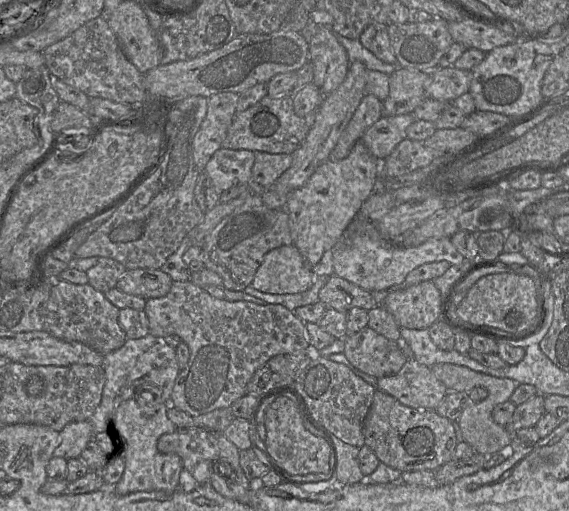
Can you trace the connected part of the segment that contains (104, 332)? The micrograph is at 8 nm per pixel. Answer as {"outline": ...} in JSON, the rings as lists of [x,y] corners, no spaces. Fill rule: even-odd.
{"outline":[[[60,278],[55,280],[39,314],[43,330],[50,335],[64,341],[80,342],[102,355],[121,348],[127,340],[118,321],[119,309],[88,283],[77,285]]]}

